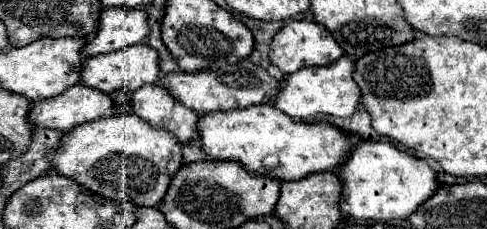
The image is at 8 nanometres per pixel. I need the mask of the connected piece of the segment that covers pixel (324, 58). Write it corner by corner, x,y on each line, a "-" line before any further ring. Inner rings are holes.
293,19
283,29
279,29
271,41
271,53
269,53
271,63
277,65
283,75
289,75
293,71
299,71
311,65
331,65
335,63
335,59
341,59
341,57
343,57
343,49
329,35
329,31
317,25
315,21
307,21
307,19

